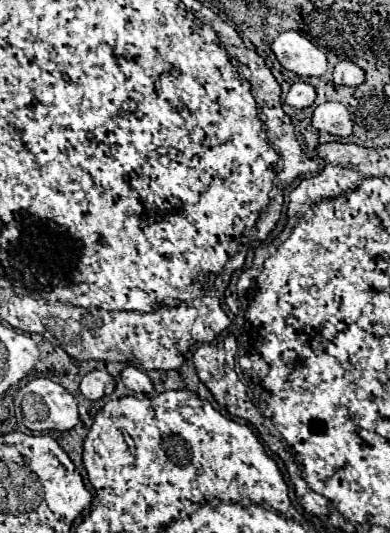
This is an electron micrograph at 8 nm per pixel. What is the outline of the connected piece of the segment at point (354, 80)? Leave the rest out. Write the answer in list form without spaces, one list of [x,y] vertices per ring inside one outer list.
[[[340,61],[334,67],[334,83],[336,85],[348,85],[356,87],[364,83],[364,71],[356,67],[352,61]]]

